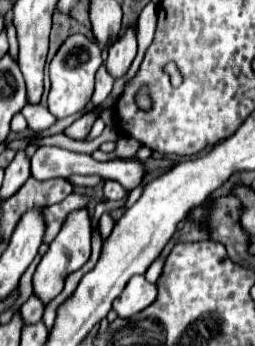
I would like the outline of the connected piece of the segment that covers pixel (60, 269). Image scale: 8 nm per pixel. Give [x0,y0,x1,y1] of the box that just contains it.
[33,211,91,305]

